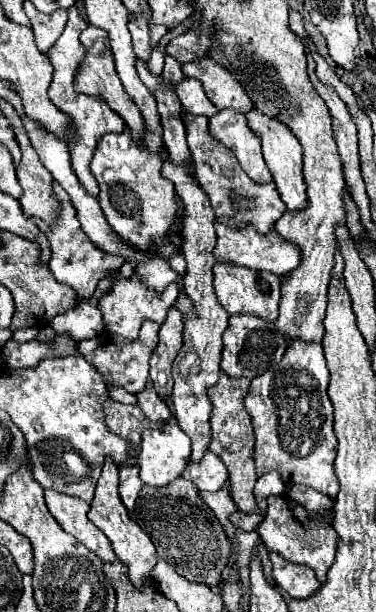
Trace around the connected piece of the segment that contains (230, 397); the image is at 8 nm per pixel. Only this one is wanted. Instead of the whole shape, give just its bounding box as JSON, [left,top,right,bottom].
[207,372,257,512]

